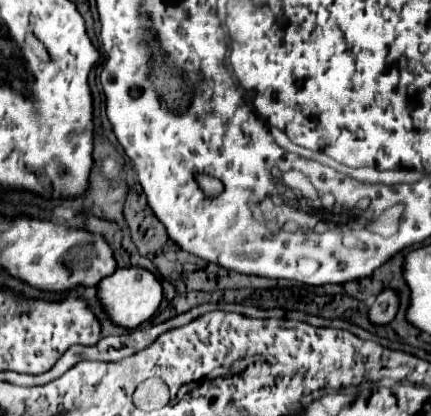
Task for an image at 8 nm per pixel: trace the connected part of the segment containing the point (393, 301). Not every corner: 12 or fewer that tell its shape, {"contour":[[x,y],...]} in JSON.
{"contour":[[383,289],[369,309],[375,325],[393,321],[399,311],[399,293]]}

